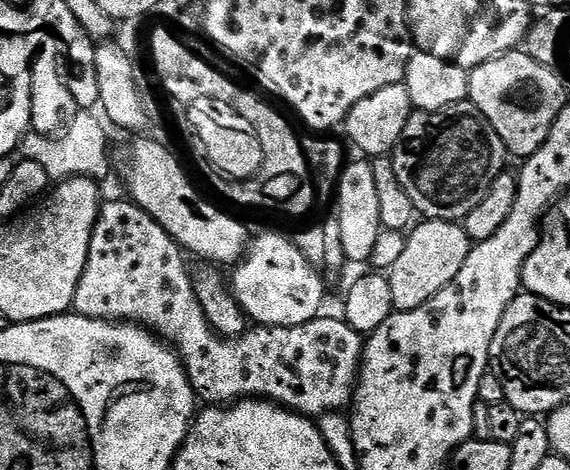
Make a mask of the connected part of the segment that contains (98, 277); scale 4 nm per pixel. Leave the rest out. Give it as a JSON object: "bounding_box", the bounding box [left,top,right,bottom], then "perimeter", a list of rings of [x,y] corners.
{"bounding_box":[72,199,365,419],"perimeter":[[[131,199],[123,200],[124,201],[112,201],[109,205],[108,202],[101,204],[100,214],[98,215],[96,226],[94,227],[92,238],[90,239],[90,251],[86,259],[86,267],[82,271],[82,279],[78,283],[78,287],[74,291],[72,309],[75,310],[75,312],[79,313],[82,317],[98,319],[99,321],[139,325],[141,329],[146,329],[149,333],[170,343],[171,348],[175,350],[180,360],[184,362],[184,370],[190,379],[192,388],[196,391],[197,398],[208,407],[223,407],[241,399],[263,399],[280,406],[281,409],[289,409],[291,413],[298,413],[301,417],[319,419],[323,417],[325,413],[334,413],[343,410],[345,406],[351,402],[352,395],[356,392],[360,363],[364,351],[365,338],[361,336],[361,334],[355,333],[339,316],[327,317],[327,315],[321,315],[315,317],[312,321],[302,323],[298,327],[270,327],[269,325],[262,325],[249,328],[241,337],[235,339],[220,336],[208,325],[206,315],[194,295],[194,291],[192,290],[192,273],[190,269],[184,266],[186,257],[180,246],[176,244],[175,239],[173,239],[146,210],[138,208],[135,201]]]}

